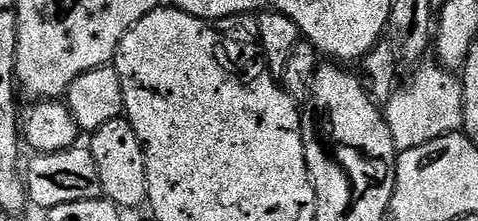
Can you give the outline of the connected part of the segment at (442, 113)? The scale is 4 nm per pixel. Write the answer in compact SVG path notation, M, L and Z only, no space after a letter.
M422 62L413 69L410 81L403 83L384 106L384 115L388 122L388 130L392 130L392 142L399 152L407 152L413 148L424 146L441 136L459 131L462 126L462 82L451 69L442 67L437 62Z

